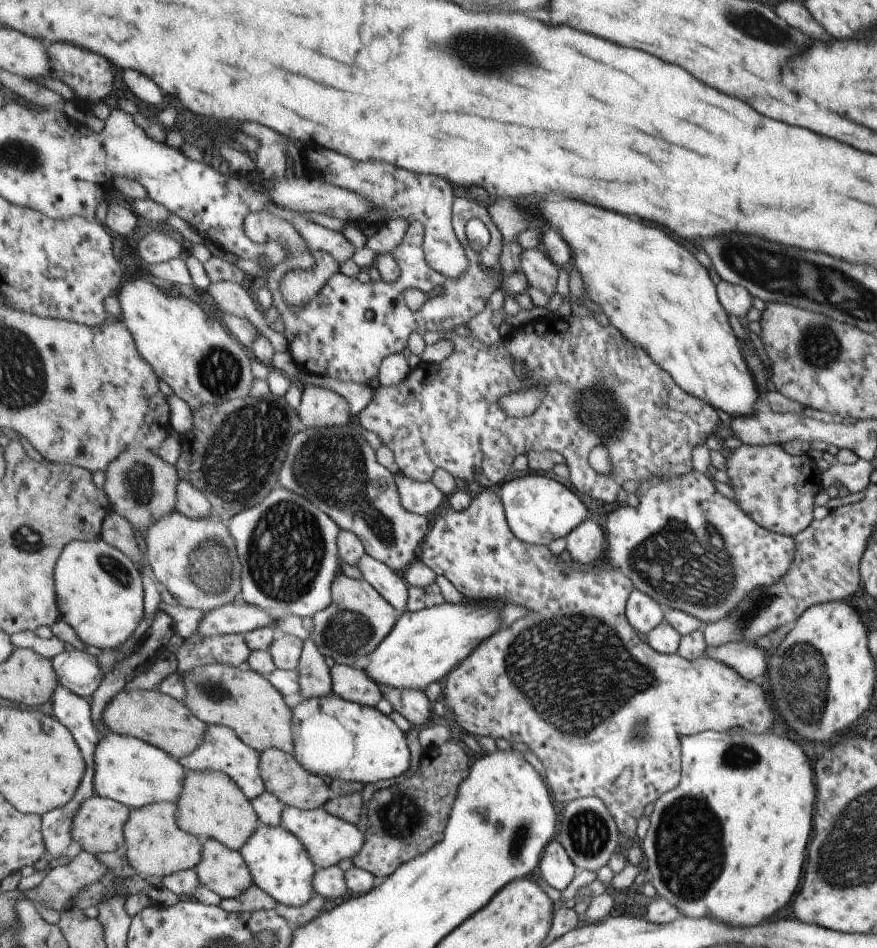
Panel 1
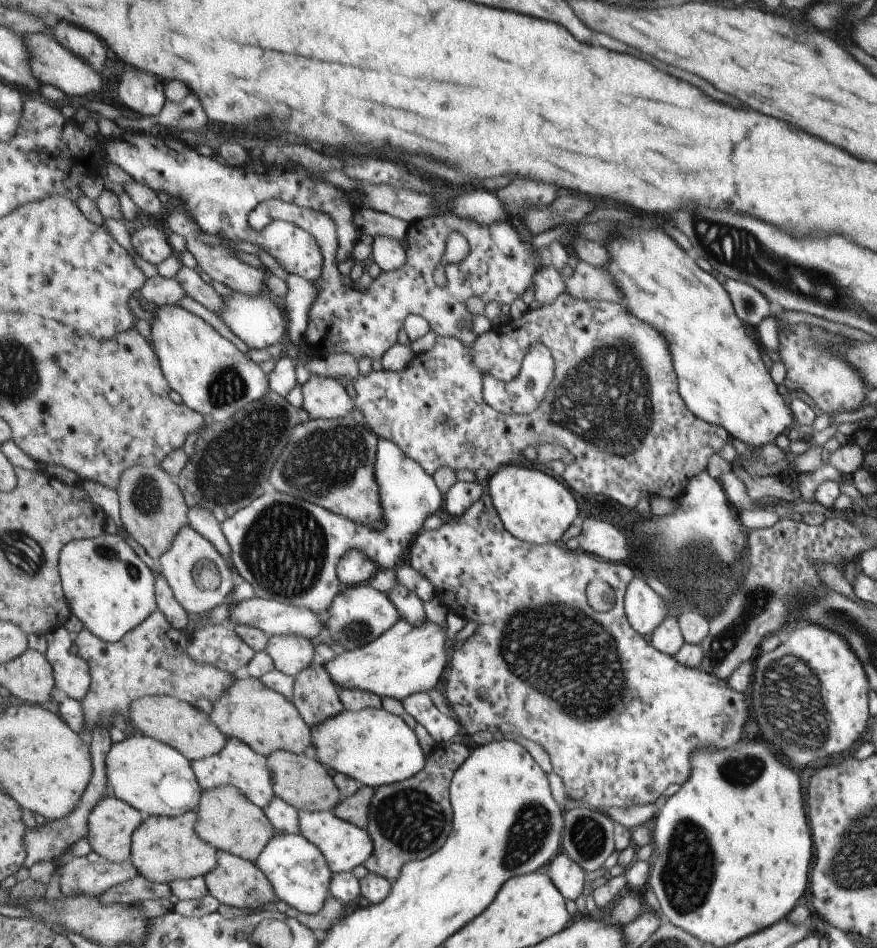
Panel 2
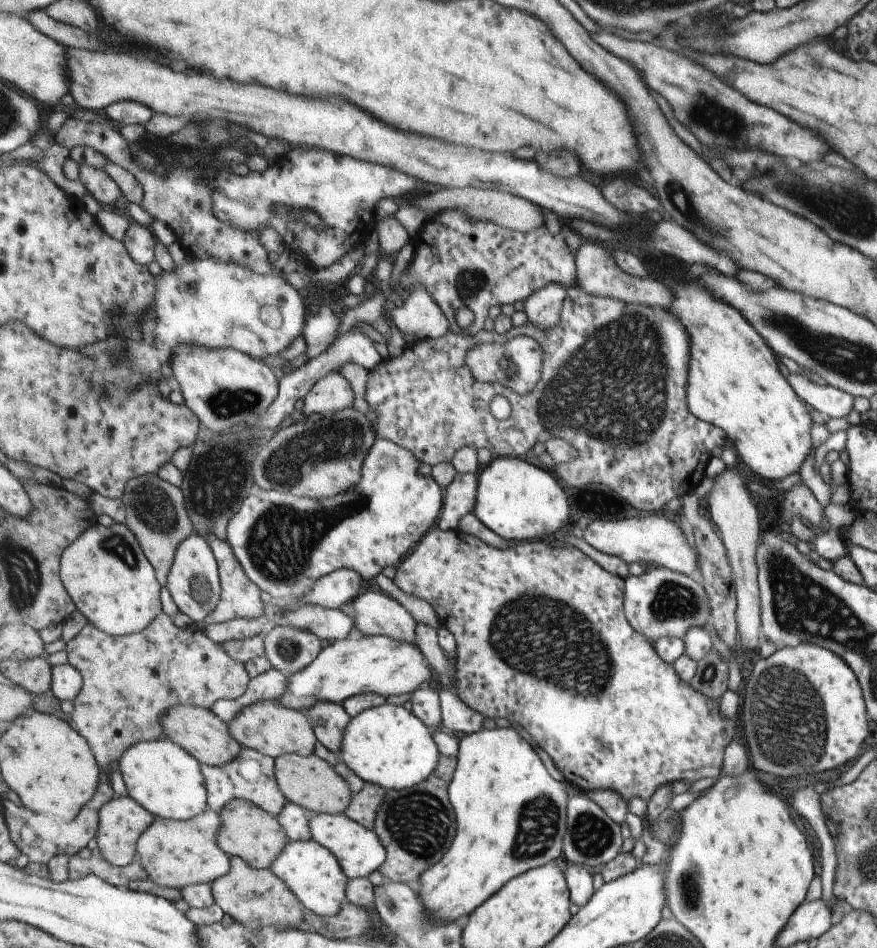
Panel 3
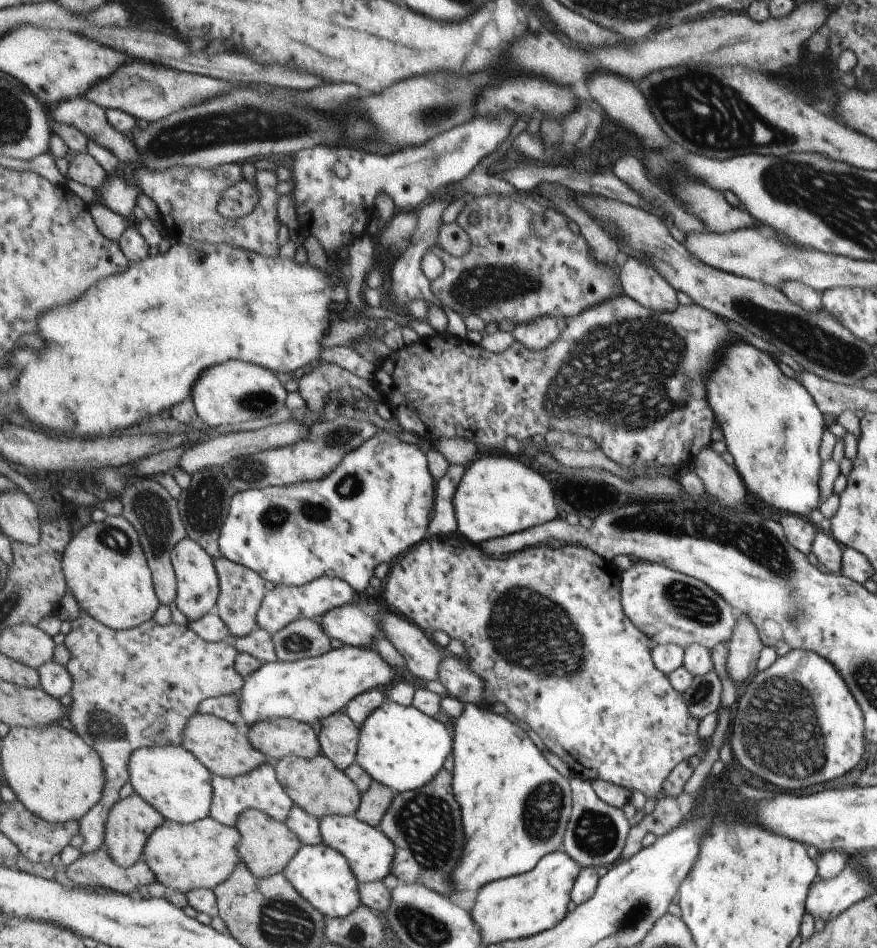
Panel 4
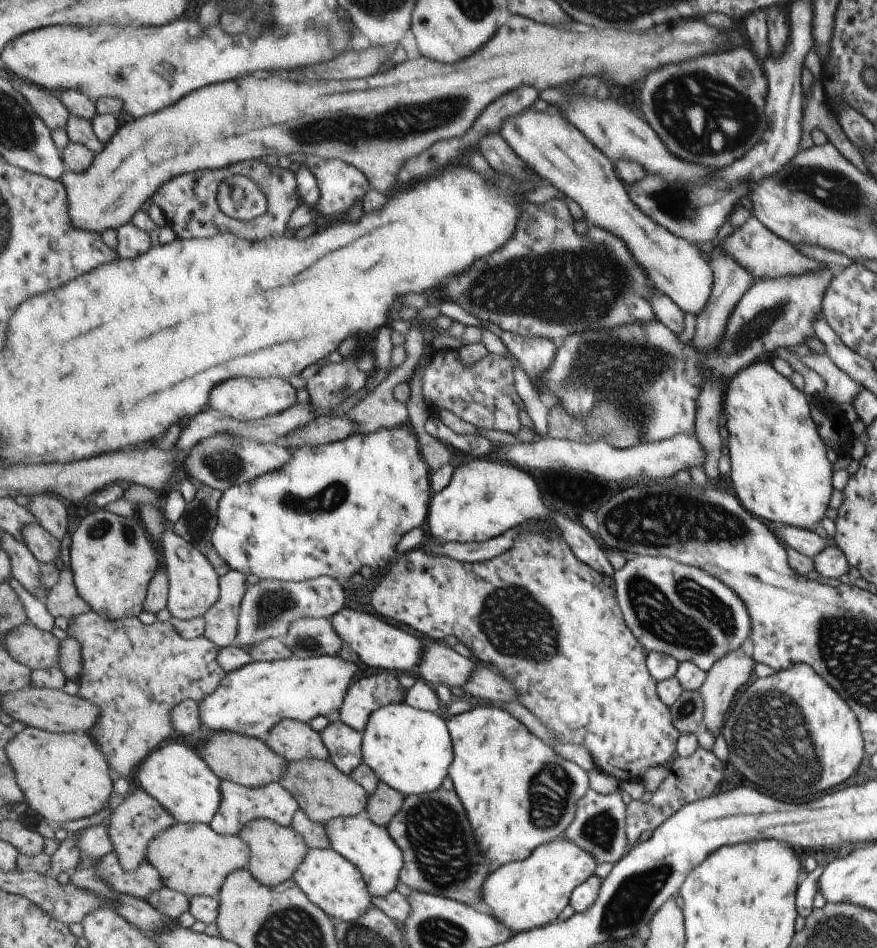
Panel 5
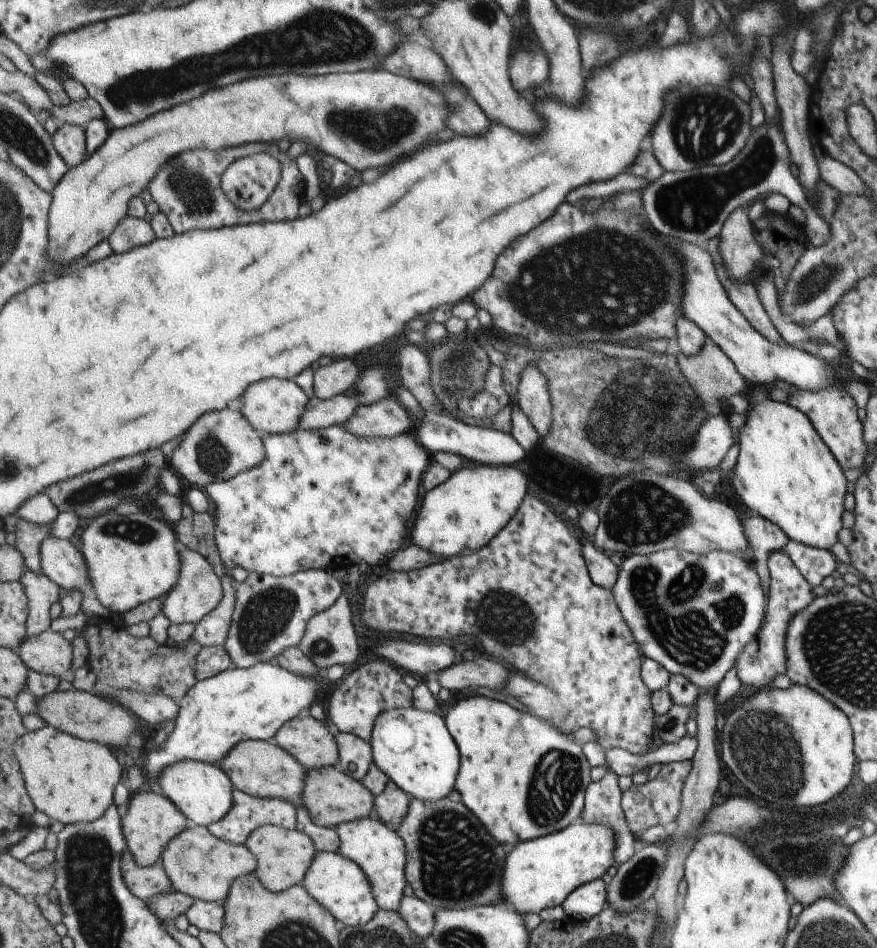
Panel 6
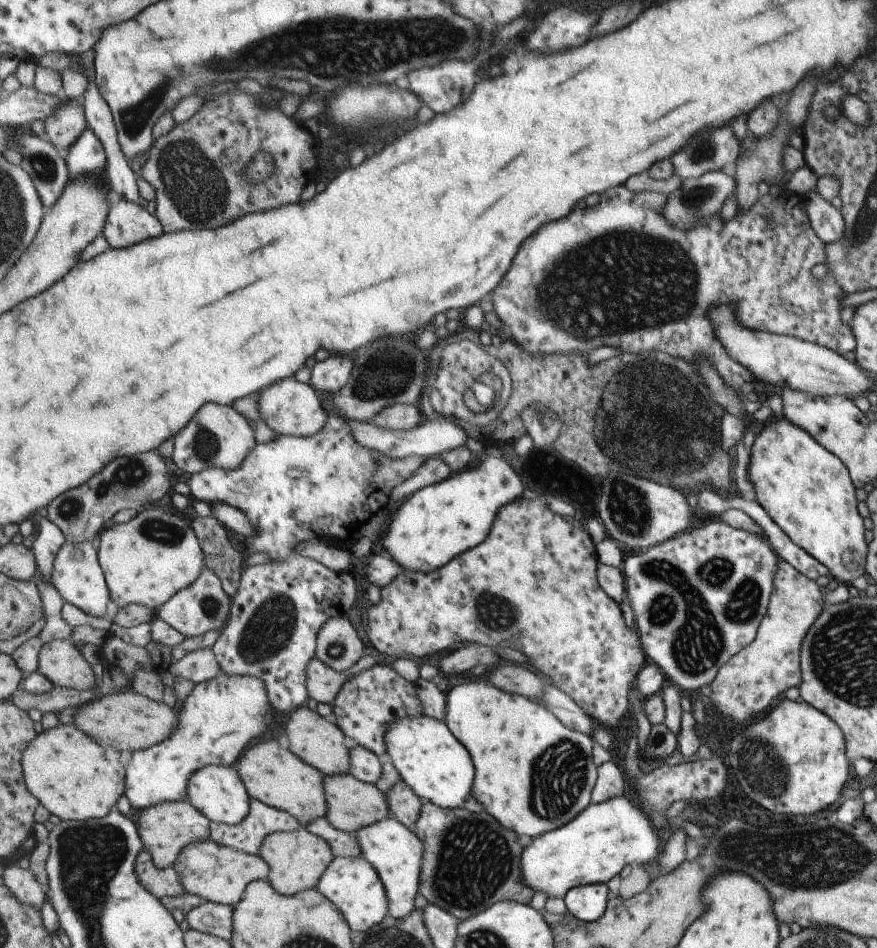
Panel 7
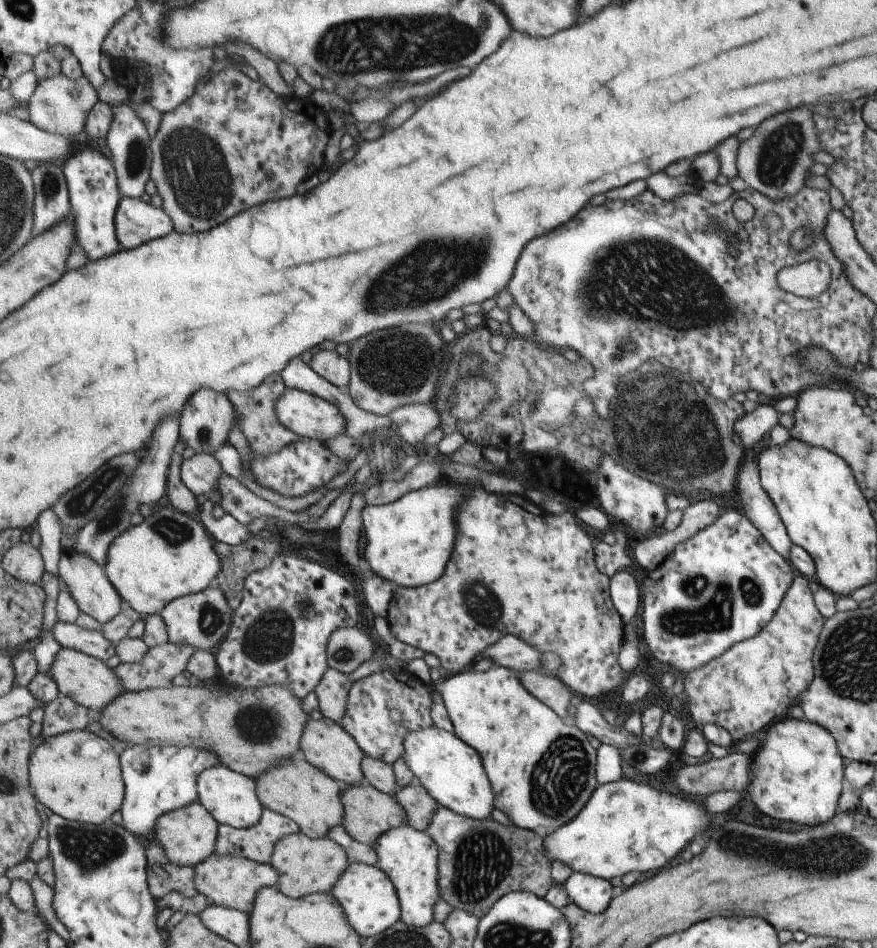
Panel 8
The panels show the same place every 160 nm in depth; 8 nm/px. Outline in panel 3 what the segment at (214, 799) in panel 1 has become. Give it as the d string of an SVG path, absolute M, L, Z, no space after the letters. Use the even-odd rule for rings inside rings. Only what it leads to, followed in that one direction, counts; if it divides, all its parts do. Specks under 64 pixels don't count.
M245 799L230 800L219 813L222 818L220 831L216 840L220 847L231 857L241 857L247 864L256 869L271 868L276 856L289 842L288 833L277 817L264 808Z

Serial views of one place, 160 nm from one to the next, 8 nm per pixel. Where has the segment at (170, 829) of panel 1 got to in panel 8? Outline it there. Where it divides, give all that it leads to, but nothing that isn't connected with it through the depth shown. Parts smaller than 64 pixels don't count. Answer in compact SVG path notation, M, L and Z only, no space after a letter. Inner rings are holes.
M213 853L207 860L194 866L195 884L199 893L204 894L213 905L227 905L251 914L257 893L263 887L275 887L280 872L271 864L263 864L239 855L218 855Z

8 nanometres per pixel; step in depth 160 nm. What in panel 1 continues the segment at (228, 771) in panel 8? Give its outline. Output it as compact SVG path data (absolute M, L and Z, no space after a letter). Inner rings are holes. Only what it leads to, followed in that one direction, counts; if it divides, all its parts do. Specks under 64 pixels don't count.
M109 731L101 737L94 754L94 785L98 795L125 804L130 809L156 802L178 804L186 770L168 752L129 735Z

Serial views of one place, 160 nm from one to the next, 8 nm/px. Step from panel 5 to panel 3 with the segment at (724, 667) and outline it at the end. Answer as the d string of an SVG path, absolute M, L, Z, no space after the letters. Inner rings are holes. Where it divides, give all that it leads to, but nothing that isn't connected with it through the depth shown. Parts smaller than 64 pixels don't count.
M735 467L724 468L723 474L715 480L709 491L707 506L709 506L709 518L712 524L717 526L721 542L723 543L727 560L731 564L733 586L736 596L735 620L736 631L740 634L742 646L753 650L758 648L761 639L760 630L760 602L758 595L758 582L756 576L755 549L760 539L759 516L757 508L747 490L747 485L739 478Z

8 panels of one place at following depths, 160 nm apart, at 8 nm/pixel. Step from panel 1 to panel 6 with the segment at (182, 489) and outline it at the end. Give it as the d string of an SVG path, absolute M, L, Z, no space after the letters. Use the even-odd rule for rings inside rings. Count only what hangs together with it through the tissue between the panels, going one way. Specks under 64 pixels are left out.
M229 574L223 575L221 580L224 590L221 604L197 624L197 630L194 632L193 639L204 647L224 646L232 627L239 584Z

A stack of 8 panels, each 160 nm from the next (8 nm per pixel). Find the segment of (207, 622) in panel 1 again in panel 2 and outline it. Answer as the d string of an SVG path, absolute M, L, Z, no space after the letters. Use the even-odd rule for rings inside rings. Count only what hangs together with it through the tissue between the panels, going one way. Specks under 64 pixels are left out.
M257 596L252 599L242 600L242 602L239 601L232 606L230 614L230 622L225 623L229 628L235 628L237 625L247 625L261 629L263 632L268 633L269 636L298 634L313 639L319 637L319 632L326 628L326 622L319 622L319 616L315 611Z

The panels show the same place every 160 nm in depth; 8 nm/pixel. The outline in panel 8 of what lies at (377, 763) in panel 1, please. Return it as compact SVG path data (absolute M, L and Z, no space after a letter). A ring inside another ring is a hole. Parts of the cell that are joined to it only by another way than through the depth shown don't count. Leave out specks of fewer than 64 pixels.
M435 724L411 731L405 737L404 743L403 758L416 776L417 783L427 789L439 806L447 807L464 817L489 819L493 808L496 808L496 794L476 748L461 740L456 733L447 732Z

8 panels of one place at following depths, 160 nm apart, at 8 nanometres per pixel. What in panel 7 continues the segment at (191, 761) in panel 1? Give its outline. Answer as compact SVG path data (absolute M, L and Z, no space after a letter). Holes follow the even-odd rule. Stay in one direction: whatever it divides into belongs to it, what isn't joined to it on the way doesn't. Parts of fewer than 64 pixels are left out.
M252 799L252 807L245 820L228 825L212 822L210 838L220 845L259 855L264 840L274 832L293 832L303 828L302 822L285 809L278 809Z

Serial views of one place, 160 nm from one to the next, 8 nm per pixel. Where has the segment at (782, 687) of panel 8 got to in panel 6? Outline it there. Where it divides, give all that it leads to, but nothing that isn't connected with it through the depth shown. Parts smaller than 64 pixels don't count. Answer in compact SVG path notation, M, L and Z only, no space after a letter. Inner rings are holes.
M773 551L768 554L766 567L769 575L769 597L765 610L765 626L751 639L738 654L735 670L740 684L753 686L753 690L767 688L775 674L784 674L785 670L785 629L790 616L799 612L815 597L811 593L812 586L795 568L792 560L783 551Z

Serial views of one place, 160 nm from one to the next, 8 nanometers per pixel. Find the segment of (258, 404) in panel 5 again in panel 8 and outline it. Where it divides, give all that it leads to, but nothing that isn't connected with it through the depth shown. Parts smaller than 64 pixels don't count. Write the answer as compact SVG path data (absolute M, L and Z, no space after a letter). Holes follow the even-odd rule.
M288 388L276 404L276 413L289 430L300 437L327 441L345 433L343 413L320 396Z

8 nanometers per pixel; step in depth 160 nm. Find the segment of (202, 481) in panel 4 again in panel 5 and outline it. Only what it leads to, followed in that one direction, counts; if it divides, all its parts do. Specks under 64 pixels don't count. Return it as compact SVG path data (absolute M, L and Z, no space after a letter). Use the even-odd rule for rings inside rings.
M201 485L195 496L185 502L185 511L175 523L174 531L191 544L194 544L221 575L232 568L228 561L217 552L212 541L220 518L222 492L209 485Z

